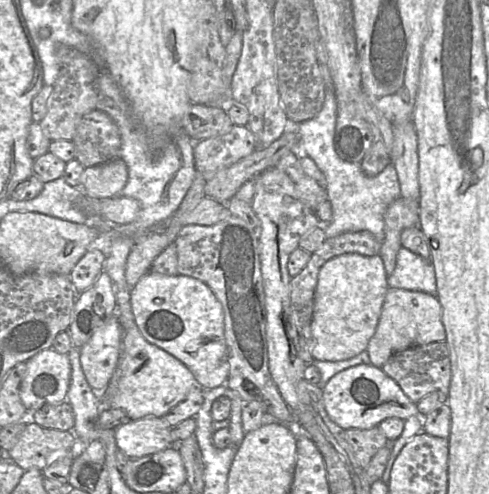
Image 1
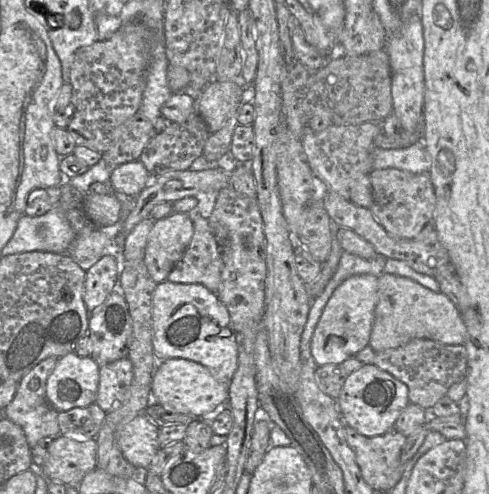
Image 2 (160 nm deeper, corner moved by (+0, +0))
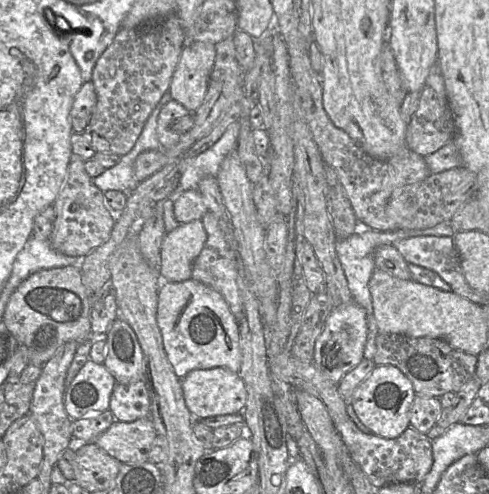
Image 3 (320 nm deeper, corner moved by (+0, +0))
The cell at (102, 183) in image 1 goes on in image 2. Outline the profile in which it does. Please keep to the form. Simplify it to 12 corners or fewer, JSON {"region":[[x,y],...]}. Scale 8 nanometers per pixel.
{"region":[[140,160],[113,167],[114,191],[136,197],[148,185]]}

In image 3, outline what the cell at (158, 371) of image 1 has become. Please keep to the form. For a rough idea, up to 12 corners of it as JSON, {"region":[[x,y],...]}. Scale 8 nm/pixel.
{"region":[[193,370],[181,378],[198,419],[241,413],[239,372]]}

